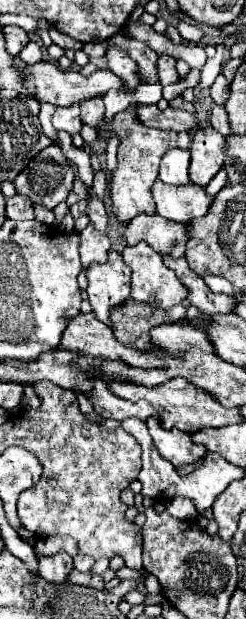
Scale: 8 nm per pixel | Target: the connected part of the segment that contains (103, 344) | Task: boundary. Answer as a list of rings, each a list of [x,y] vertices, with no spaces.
[[[92,312],[80,314],[68,322],[68,328],[62,334],[62,350],[86,354],[92,358],[120,360],[136,368],[164,368],[164,362],[152,352],[138,352],[120,344],[114,332],[104,326]]]

